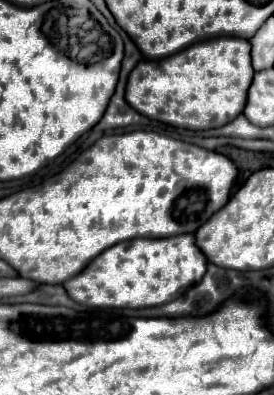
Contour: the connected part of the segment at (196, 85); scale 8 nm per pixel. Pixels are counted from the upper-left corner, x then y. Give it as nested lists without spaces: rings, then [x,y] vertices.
[[[245,38],[203,40],[171,58],[141,60],[127,80],[127,102],[139,114],[187,130],[219,128],[237,118],[253,80],[251,42]]]

